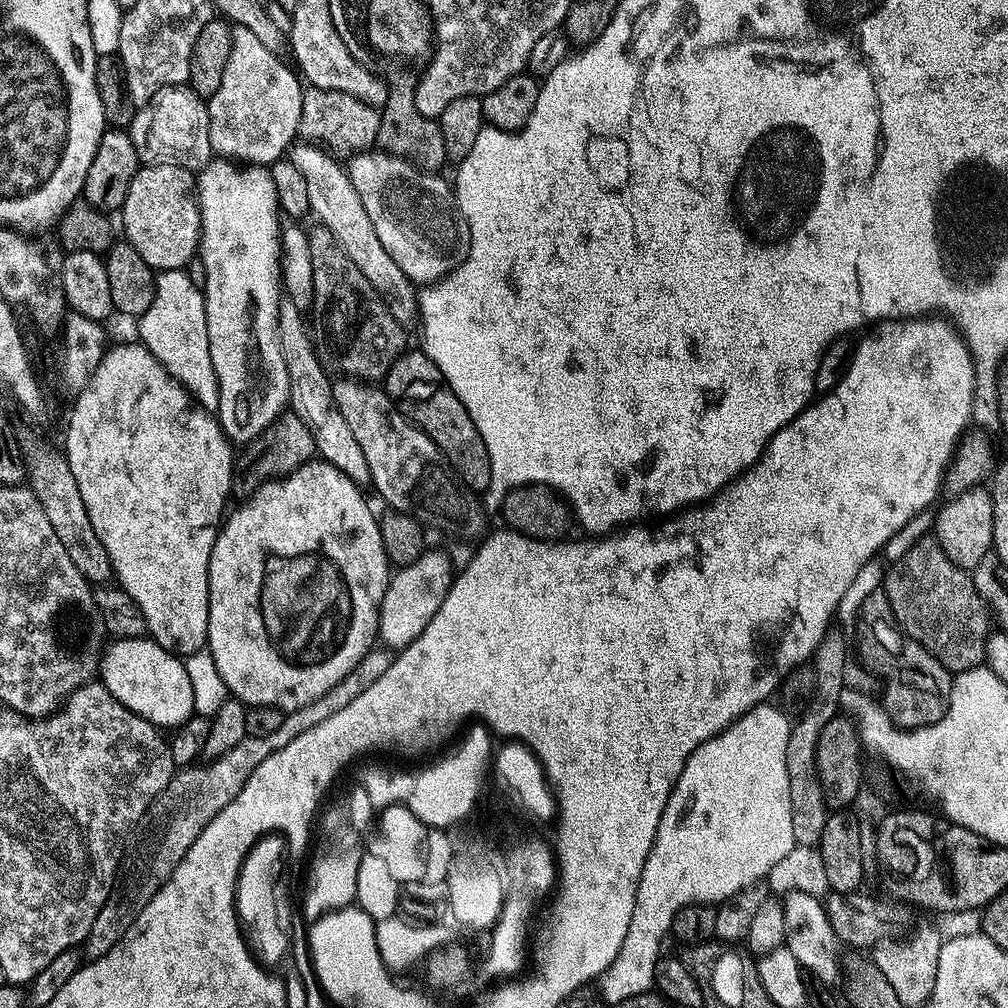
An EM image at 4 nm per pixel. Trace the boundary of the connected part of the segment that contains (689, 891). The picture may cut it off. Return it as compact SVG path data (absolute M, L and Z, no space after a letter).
M768 707L751 708L745 716L735 720L726 731L719 732L714 739L708 740L702 746L698 746L698 750L694 750L694 754L686 762L686 766L666 802L666 810L662 810L660 815L656 837L652 843L650 854L644 863L642 878L638 882L638 894L634 902L634 914L630 918L630 930L626 930L626 938L622 938L622 946L618 950L614 962L610 962L610 966L606 966L604 972L601 972L598 977L598 995L605 1005L614 1006L626 998L634 998L643 992L653 991L656 982L656 964L662 955L660 947L664 944L664 935L666 937L669 935L672 920L678 914L678 910L682 910L687 904L710 904L716 906L725 900L729 900L738 890L742 890L751 884L761 883L774 864L781 861L797 845L791 821L790 782L784 778L787 774L786 744L790 739L792 724L789 717L779 707Z

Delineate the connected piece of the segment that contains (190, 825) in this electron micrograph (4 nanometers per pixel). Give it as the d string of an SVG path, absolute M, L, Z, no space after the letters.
M373 647L372 651L364 655L362 662L358 662L358 666L354 666L354 670L350 670L350 674L342 678L342 682L338 682L338 686L330 686L330 690L326 690L322 698L314 698L310 706L302 706L287 713L278 730L261 736L246 735L221 757L201 763L201 768L181 767L173 775L166 790L162 790L162 794L149 806L146 814L142 814L142 818L130 833L130 839L123 845L122 859L118 864L118 875L113 890L106 898L102 910L98 910L94 926L90 926L90 934L86 941L86 949L88 948L89 952L87 955L95 958L106 954L122 939L126 930L134 926L134 918L142 914L142 910L152 901L154 894L158 894L158 890L170 878L170 874L174 874L178 862L182 862L186 850L194 846L198 834L202 834L208 823L219 812L226 810L226 806L230 806L230 802L234 802L238 794L242 794L242 786L246 786L250 774L254 774L254 770L258 770L258 766L262 766L262 762L266 762L266 758L270 758L274 750L290 746L294 738L306 734L306 730L314 730L318 722L326 722L326 718L338 714L338 710L350 706L350 702L354 702L354 698L358 698L362 690L374 686L374 682L378 682L378 678L382 678L382 674L390 670L393 659L393 653L387 647Z

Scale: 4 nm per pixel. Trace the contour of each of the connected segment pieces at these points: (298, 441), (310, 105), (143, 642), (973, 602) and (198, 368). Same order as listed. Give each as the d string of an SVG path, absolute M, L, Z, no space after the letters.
M284 410L272 424L266 426L264 432L258 434L255 440L243 445L241 454L234 464L232 496L247 498L260 485L268 480L279 478L293 472L298 466L305 464L317 455L316 439L307 422L291 410Z
M311 86L304 88L302 118L298 133L301 141L316 145L337 157L351 158L361 152L369 151L376 144L379 125L380 114L373 105L338 90Z
M119 637L111 641L101 655L98 674L114 698L156 727L174 730L194 714L194 692L183 661L151 637Z
M925 538L914 542L902 558L891 561L884 573L882 591L890 602L892 617L895 618L901 632L909 641L915 642L928 651L942 667L955 674L971 668L979 668L985 663L984 651L990 635L990 613L988 606L978 594L971 575L965 569L954 566L934 538Z
M187 271L160 272L157 275L154 302L150 302L150 310L139 316L138 324L139 343L145 344L168 372L192 392L201 407L219 409L220 391L210 362L204 293L193 284Z

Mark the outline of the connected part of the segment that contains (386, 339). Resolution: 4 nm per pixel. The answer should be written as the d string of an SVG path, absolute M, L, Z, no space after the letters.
M322 223L307 229L310 242L310 262L314 262L314 288L316 299L314 312L324 316L324 324L344 357L340 364L345 373L366 382L383 381L390 366L401 352L405 351L405 325L391 316L388 305L350 260L334 234Z

